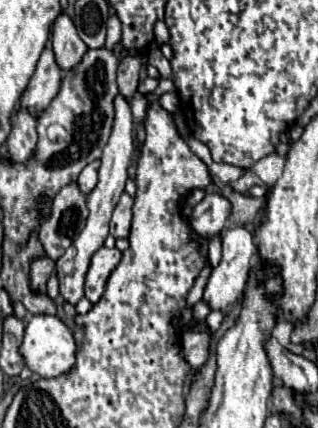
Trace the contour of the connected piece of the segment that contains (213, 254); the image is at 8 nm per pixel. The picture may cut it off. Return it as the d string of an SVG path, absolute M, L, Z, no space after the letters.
M217 234L215 238L211 238L207 258L209 258L209 262L211 262L213 268L219 264L219 260L221 260L221 236L219 236L219 234Z

